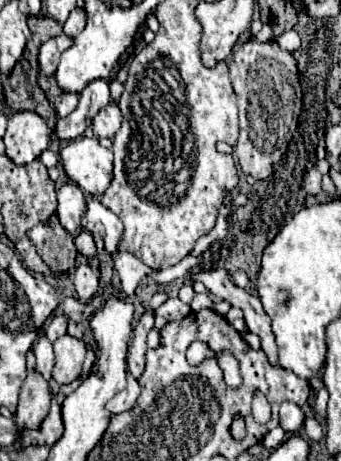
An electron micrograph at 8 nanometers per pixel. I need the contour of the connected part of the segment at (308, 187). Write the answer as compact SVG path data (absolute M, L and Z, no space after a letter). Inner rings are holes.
M312 166L312 170L304 176L302 188L306 190L306 194L318 194L320 192L320 182L322 182L322 174L318 172L316 166Z

